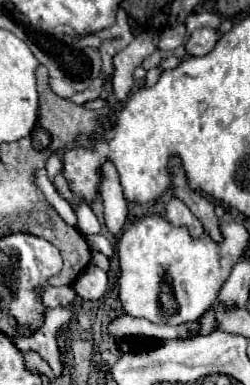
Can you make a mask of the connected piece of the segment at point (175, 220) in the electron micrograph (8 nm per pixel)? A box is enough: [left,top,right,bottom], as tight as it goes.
[165,197,203,239]

